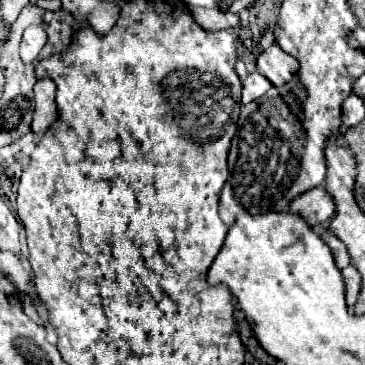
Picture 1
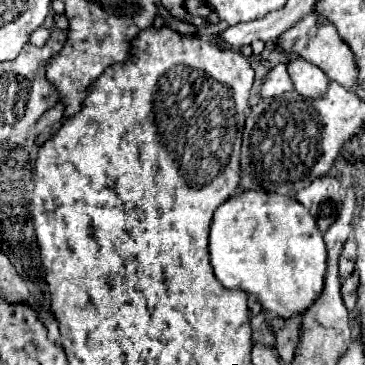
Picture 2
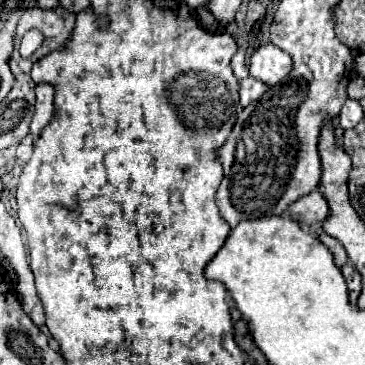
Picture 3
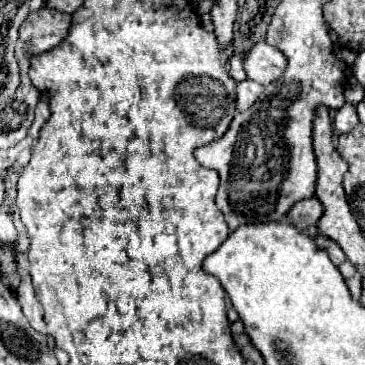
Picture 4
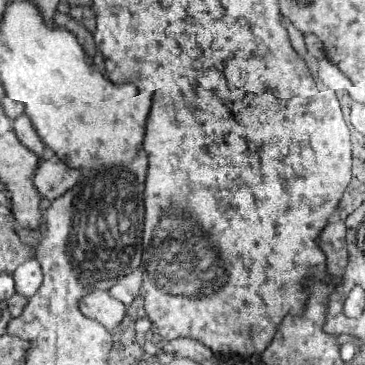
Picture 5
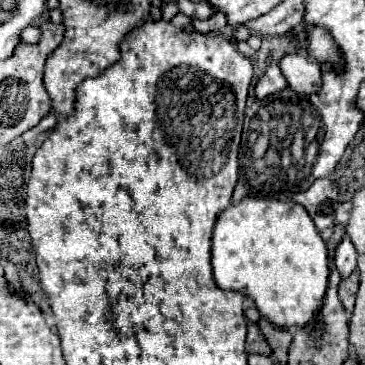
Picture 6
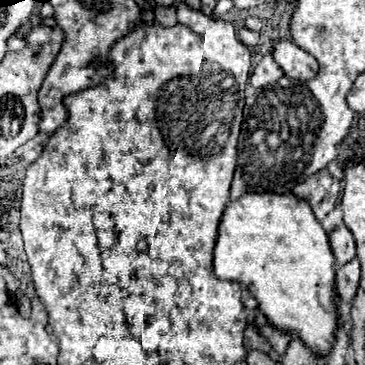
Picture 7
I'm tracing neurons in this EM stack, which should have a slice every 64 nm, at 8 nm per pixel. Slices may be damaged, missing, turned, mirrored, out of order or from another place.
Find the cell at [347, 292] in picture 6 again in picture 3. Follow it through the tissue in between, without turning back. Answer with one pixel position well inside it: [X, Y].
[353, 279]

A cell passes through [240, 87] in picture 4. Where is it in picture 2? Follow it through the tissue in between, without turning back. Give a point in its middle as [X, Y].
[277, 82]

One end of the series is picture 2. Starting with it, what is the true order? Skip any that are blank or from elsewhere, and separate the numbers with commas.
2, 6, 7, 5, 1, 3, 4

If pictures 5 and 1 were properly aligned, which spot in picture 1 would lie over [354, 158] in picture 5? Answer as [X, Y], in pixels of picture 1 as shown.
[17, 186]

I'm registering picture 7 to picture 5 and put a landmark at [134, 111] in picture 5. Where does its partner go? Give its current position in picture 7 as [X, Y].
[232, 249]

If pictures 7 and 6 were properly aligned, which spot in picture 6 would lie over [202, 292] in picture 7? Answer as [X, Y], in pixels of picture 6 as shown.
[200, 303]

